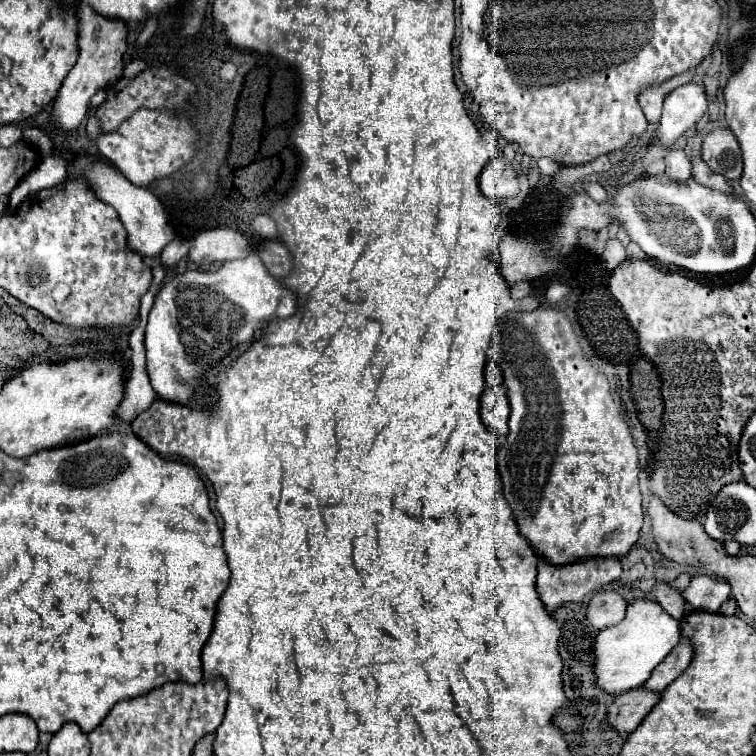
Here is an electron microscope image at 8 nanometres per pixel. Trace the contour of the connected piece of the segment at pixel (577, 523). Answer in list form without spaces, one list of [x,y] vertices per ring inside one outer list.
[[[538,307],[536,311],[540,313],[510,313],[508,317],[500,319],[496,323],[494,337],[488,347],[488,357],[494,359],[502,373],[504,373],[504,385],[508,387],[508,399],[510,399],[510,433],[508,441],[498,447],[496,463],[498,463],[498,473],[502,477],[504,485],[504,497],[508,499],[514,519],[518,523],[520,535],[530,541],[530,545],[536,549],[536,553],[542,553],[550,559],[554,565],[562,563],[574,563],[576,559],[588,559],[588,557],[622,557],[626,551],[638,541],[638,531],[644,521],[644,509],[642,509],[642,493],[638,489],[638,451],[632,443],[630,429],[626,421],[622,419],[612,395],[610,395],[610,385],[602,373],[598,373],[582,355],[582,349],[578,345],[578,339],[574,335],[574,329],[564,313],[556,313],[552,307]]]

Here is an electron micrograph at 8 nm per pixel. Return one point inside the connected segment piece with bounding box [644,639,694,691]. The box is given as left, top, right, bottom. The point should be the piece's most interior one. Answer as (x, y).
(679, 659)

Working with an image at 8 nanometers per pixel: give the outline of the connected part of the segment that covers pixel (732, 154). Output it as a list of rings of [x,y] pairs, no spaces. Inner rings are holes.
[[[716,129],[708,133],[702,141],[700,155],[714,173],[724,175],[728,181],[742,175],[742,153],[730,129]]]

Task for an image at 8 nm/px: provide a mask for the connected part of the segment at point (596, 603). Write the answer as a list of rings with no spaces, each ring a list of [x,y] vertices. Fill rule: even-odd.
[[[600,591],[588,603],[588,619],[594,627],[604,629],[616,625],[626,615],[626,601],[616,591]]]

